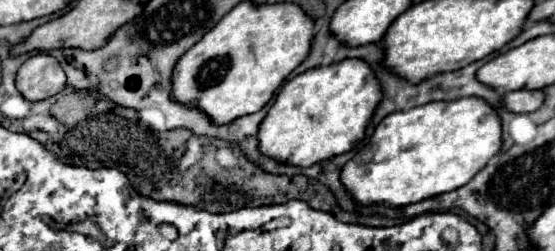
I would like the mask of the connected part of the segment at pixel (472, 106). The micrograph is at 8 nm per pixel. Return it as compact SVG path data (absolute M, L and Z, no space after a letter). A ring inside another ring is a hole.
M475 96L455 102L429 102L385 116L365 148L373 150L373 160L369 164L357 164L357 160L345 164L339 176L341 184L357 204L399 208L467 184L499 152L501 122L497 112Z

